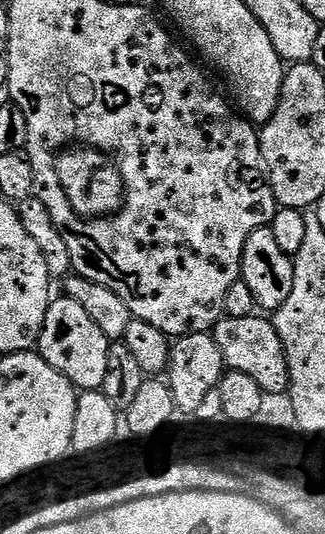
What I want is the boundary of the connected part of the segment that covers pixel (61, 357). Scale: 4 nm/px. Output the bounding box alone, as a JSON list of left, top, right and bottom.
[38,296,113,391]

